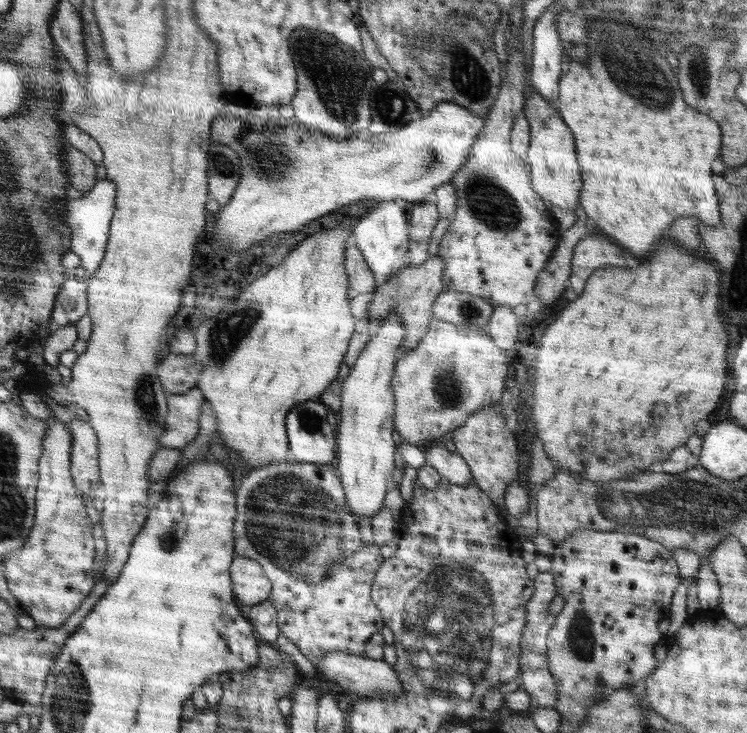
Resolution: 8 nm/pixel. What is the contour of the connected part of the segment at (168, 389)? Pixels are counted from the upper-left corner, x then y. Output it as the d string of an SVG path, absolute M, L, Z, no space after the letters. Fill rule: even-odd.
M166 354L157 375L167 395L181 395L196 387L203 366L192 355Z

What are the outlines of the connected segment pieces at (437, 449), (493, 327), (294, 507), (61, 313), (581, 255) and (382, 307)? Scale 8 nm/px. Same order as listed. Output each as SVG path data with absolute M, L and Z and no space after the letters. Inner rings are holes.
M425 446L424 451L427 464L435 468L444 479L457 485L474 484L468 464L456 452L442 446Z
M497 306L487 322L486 332L493 338L494 344L499 349L509 351L516 342L517 323L521 320L514 314L512 307Z
M288 459L252 469L252 472L248 472L246 478L240 481L240 488L236 490L236 508L238 508L238 514L236 514L236 524L234 524L234 540L236 542L234 554L238 557L251 558L262 566L271 583L271 594L267 601L276 610L279 632L289 638L296 645L298 651L312 664L316 663L322 655L330 653L330 651L364 656L364 645L375 632L381 631L385 626L378 608L371 600L374 577L384 558L378 545L365 545L363 543L361 534L358 531L358 522L355 521L349 504L346 502L341 478L338 473L334 472L333 467L328 463L300 463Z
M70 276L56 295L50 315L51 333L64 326L76 325L87 313L87 283L85 277Z
M595 234L594 238L580 240L578 246L574 248L574 255L571 260L571 275L569 285L580 294L584 290L584 284L588 276L600 268L600 266L622 266L626 268L624 252L606 240L603 236Z
M438 256L431 259L428 258L421 265L410 264L398 274L390 277L385 283L376 286L374 299L367 308L369 324L374 331L377 326L380 326L381 320L388 313L394 312L401 318L406 334L403 345L398 350L399 357L402 357L408 349L413 349L428 332L429 324L434 319L432 305L444 290L445 284L442 282L442 275L444 274L445 266L445 260Z

